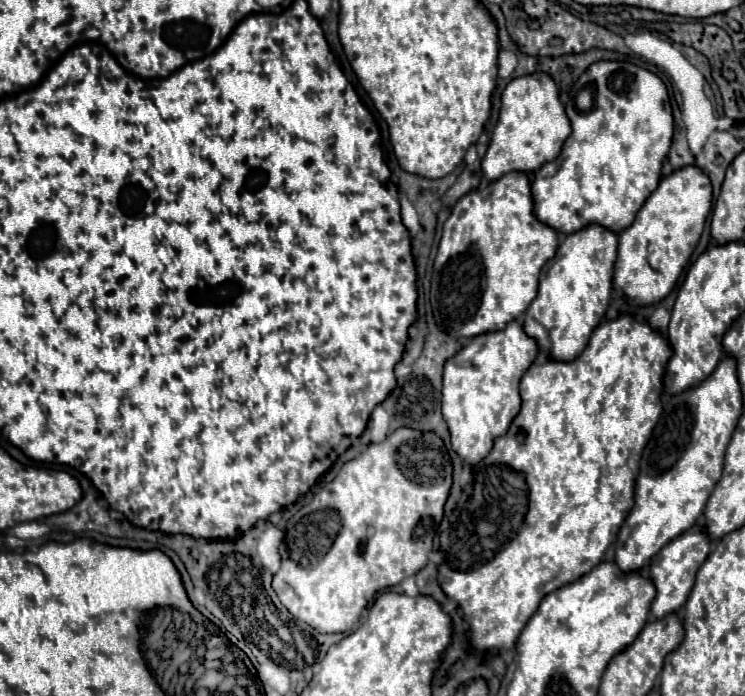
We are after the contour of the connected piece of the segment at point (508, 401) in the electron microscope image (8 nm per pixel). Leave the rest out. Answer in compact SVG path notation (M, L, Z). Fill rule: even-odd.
M518 320L504 330L474 336L458 354L444 364L442 414L450 428L452 448L474 466L492 448L494 438L506 434L506 428L520 412L520 378L538 356L538 342L526 334Z

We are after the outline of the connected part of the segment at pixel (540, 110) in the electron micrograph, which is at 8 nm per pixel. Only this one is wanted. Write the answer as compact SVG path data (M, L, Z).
M534 72L514 78L502 92L502 108L494 128L482 170L488 180L496 180L508 172L534 172L542 164L554 160L562 144L570 136L570 120L558 98L558 86L546 72Z

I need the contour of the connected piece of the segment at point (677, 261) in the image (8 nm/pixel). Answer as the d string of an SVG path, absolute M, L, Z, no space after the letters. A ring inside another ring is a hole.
M684 166L664 176L640 208L636 220L620 232L614 290L634 304L652 304L668 296L700 240L710 208L712 184L704 170L698 166Z

